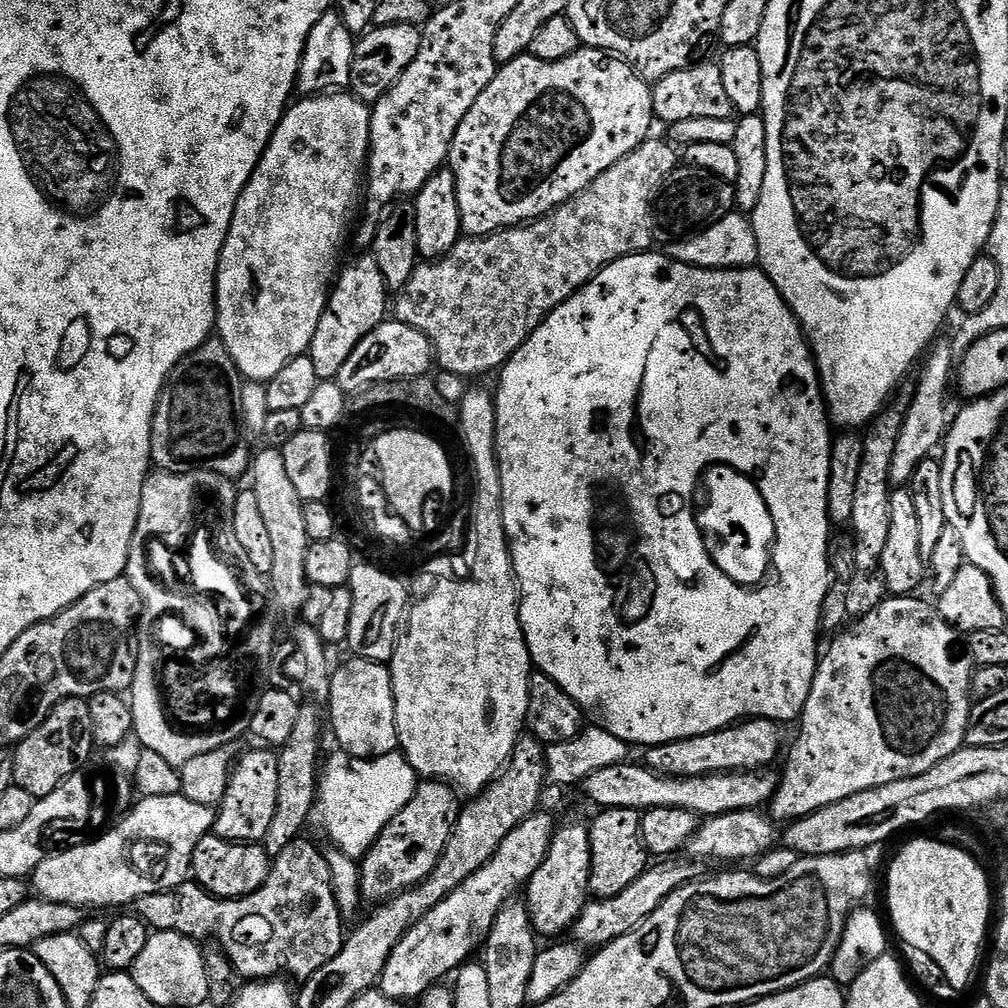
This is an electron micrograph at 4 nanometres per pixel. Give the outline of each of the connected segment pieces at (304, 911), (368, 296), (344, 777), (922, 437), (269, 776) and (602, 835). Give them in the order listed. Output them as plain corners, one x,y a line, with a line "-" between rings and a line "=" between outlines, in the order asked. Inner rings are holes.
307,838
290,842
290,846
286,846
286,850
282,850
282,854
271,861
266,882
261,888
254,890
254,894
239,896
237,900
221,900
219,896
210,895
199,884
185,882
170,892
142,897
136,901
134,912
147,922
149,929
180,932
197,942
215,942
226,954
226,958
230,958
236,973
248,982
271,980
284,974
280,973
284,971
297,976
297,981
309,980
314,970
318,970
327,960
334,958
334,954
338,954
342,943
342,917
334,898
328,857
323,851
320,853
=
360,254
353,264
346,264
335,277
328,305
322,318
318,318
318,330
314,330
310,355
320,381
335,380
342,366
346,366
346,358
354,354
354,346
358,346
358,342
362,342
362,338
366,338
366,334
370,334
379,324
383,324
390,312
390,290
375,258
370,254
=
343,750
332,756
332,768
325,767
318,789
318,816
324,819
324,828
332,839
331,847
359,861
372,848
382,830
410,802
418,783
416,771
397,750
385,756
360,760
=
940,338
933,343
930,351
927,353
926,361
928,365
924,368
924,373
920,376
920,381
915,381
912,401
908,407
907,414
904,415
902,422
902,434
898,434
898,446
894,446
894,458
890,461
890,482
894,486
908,486
912,483
914,470
924,460
933,455
932,452
941,447
942,441
946,435
946,420
944,424
944,399
948,396
948,379
954,376
954,357
952,355
952,342
948,338
=
256,746
253,752
237,759
232,765
232,777
226,786
226,794
215,809
215,835
224,840
238,840
241,844
263,841
270,821
274,818
274,806
278,806
278,755
264,746
=
606,808
596,812
597,816
590,820
588,837
592,847
592,869
588,891
597,900
614,898
614,894
622,894
630,882
634,882
650,867
650,853
644,849
644,840
640,836
641,813
634,809

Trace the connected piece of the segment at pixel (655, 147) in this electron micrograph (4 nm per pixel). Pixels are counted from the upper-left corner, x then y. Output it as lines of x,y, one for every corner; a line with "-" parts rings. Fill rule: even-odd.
655,138
645,140
633,152
626,154
626,158
618,158
618,162
614,162
614,166
610,166
610,170
598,174
598,178
594,178
594,182
590,182
590,186
586,186
586,190
582,190
574,198
570,198
565,204
558,206
553,212
548,213
547,216
539,220
533,220
515,228
503,228
501,232
492,232
488,236
464,236
456,243
454,250
450,250
450,254
446,254
441,260
417,263
416,269
410,274
410,280
406,282
406,286
395,293
395,319
402,321
406,326
410,326
422,334
426,334
426,338
432,344
435,363
437,365
441,364
439,367
443,371
449,372
450,374
458,374
465,378
471,378
471,376
484,376
487,372
493,371
492,373
495,373
497,370
503,368
504,363
527,342
531,332
559,304
566,302
579,288
590,283
604,267
627,256
637,256
638,253
649,251
653,247
653,221
650,219
650,201
659,193
660,188
664,185
664,179
678,166
677,149
667,139
664,140
655,140

